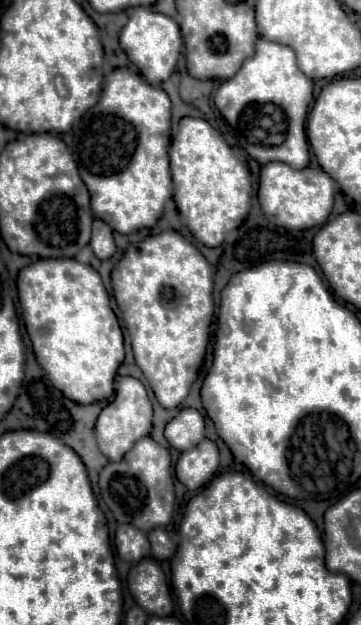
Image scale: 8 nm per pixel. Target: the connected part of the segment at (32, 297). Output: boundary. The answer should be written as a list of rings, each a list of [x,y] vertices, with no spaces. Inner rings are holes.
[[[40,258],[20,270],[16,286],[36,360],[52,386],[78,404],[92,404],[108,398],[112,394],[112,378],[124,360],[124,338],[100,274],[76,258]]]

